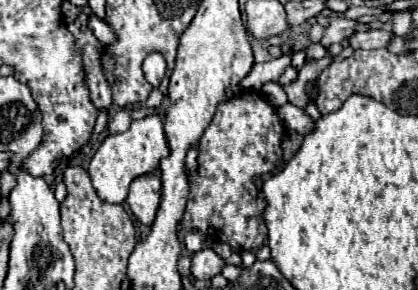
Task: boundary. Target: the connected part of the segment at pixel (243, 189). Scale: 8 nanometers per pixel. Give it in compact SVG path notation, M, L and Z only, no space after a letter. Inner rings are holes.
M242 93L242 97L232 97L224 101L210 127L204 131L200 145L198 145L198 173L190 175L190 197L186 205L186 213L182 217L182 227L194 227L200 229L206 235L218 237L228 243L234 251L248 251L258 249L264 245L268 237L266 223L262 219L264 213L264 199L258 199L258 187L254 185L254 199L252 199L252 179L272 171L282 163L282 137L286 133L286 127L278 119L278 111L274 105L270 105L262 95L258 93Z

